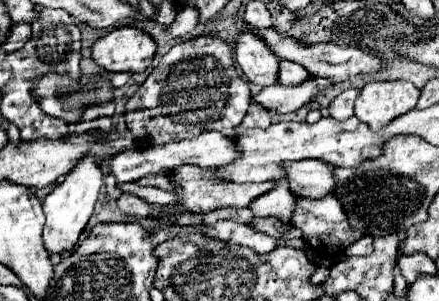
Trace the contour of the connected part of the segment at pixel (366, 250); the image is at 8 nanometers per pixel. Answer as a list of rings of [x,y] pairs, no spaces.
[[[364,235],[362,239],[358,239],[356,243],[352,243],[348,249],[346,249],[346,255],[370,255],[372,253],[372,237]]]

